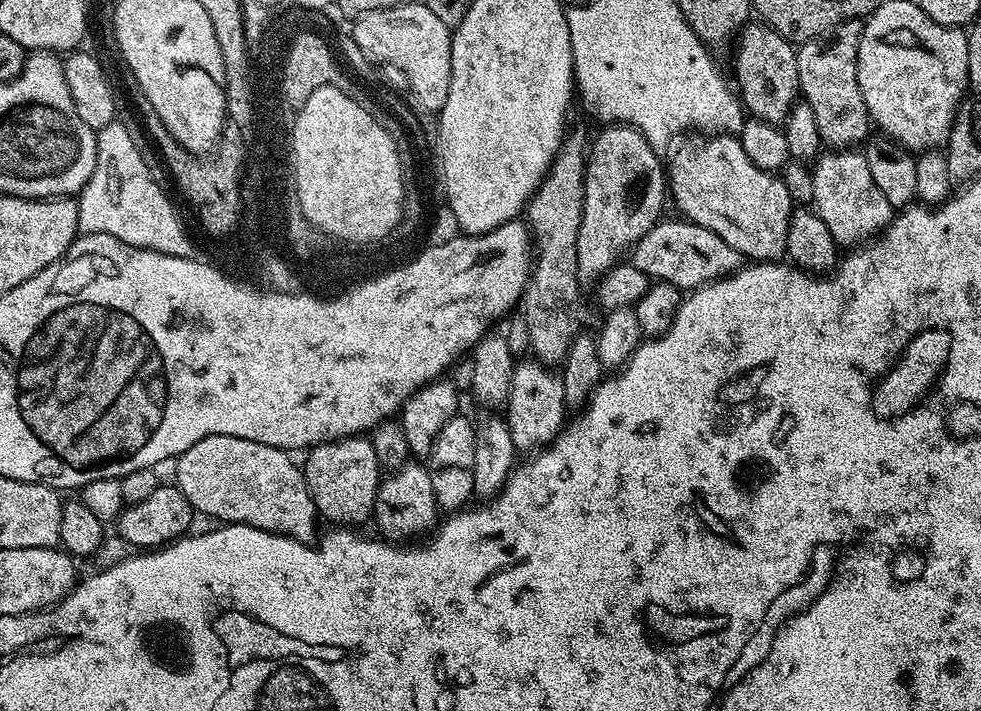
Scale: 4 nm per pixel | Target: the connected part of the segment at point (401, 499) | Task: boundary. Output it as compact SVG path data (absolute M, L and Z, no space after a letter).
M405 462L401 468L389 471L381 479L376 495L375 520L380 527L379 535L389 542L408 542L431 533L437 527L438 509L434 486L430 486L430 474L423 463Z

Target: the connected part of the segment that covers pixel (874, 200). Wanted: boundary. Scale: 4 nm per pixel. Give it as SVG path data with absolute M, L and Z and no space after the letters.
M828 150L811 165L814 194L811 207L826 222L832 240L838 246L860 246L879 237L894 215L890 202L870 175L870 166L860 150Z

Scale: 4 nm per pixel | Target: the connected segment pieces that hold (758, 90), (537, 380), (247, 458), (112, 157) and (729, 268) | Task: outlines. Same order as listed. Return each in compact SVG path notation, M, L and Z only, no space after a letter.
M763 22L745 24L738 33L735 48L736 80L734 79L734 84L747 113L769 124L781 125L800 96L797 49L790 41L782 38Z
M524 358L512 369L510 390L506 401L506 419L512 441L517 450L539 450L552 443L552 439L565 425L564 382L551 367L535 358Z
M207 436L202 438L202 442L194 442L190 450L179 456L175 487L186 494L193 513L200 515L201 512L204 516L213 516L216 522L254 526L258 530L275 532L278 536L289 536L303 544L312 544L318 536L318 513L306 486L303 467L297 461L295 464L288 456L291 455L283 448L266 446L246 438Z
M113 122L96 132L96 165L90 182L78 194L78 226L83 235L110 234L118 242L138 246L142 250L170 250L170 198L158 188L139 154L140 146L134 144L131 130L124 122Z
M661 219L630 250L630 263L653 281L667 282L681 290L695 290L714 280L721 280L741 267L742 257L734 246L722 242L714 230L690 220Z

